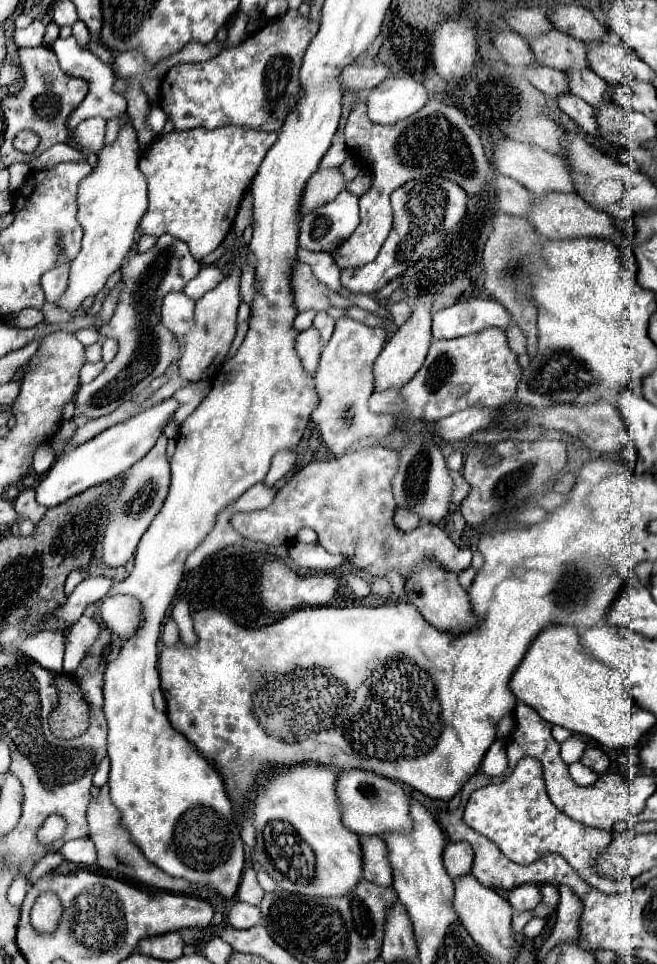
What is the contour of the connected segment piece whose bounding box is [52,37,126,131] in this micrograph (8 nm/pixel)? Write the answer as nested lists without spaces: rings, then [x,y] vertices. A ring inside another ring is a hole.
[[[68,37],[68,39],[56,39],[56,43],[52,45],[56,57],[58,57],[58,63],[60,63],[60,69],[66,71],[68,75],[74,75],[74,77],[82,77],[86,83],[88,83],[88,95],[86,99],[82,101],[82,105],[72,113],[72,119],[68,121],[68,129],[74,131],[78,123],[82,123],[86,117],[104,117],[104,119],[112,119],[120,113],[126,111],[126,99],[122,95],[118,95],[112,87],[114,87],[114,73],[112,69],[108,67],[108,63],[100,61],[96,55],[92,55],[90,51],[86,49],[80,49],[76,45],[76,39],[74,37]]]

